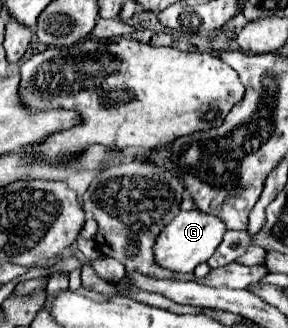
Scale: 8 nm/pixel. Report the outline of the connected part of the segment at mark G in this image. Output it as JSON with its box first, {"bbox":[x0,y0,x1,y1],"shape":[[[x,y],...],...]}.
{"bbox":[153,212,227,274],"shape":[[[179,212],[165,228],[163,232],[157,236],[155,244],[153,244],[153,256],[155,262],[171,272],[179,272],[179,274],[191,274],[195,270],[197,264],[205,262],[211,258],[213,250],[221,244],[223,234],[227,232],[225,224],[211,214],[205,212]]]}

